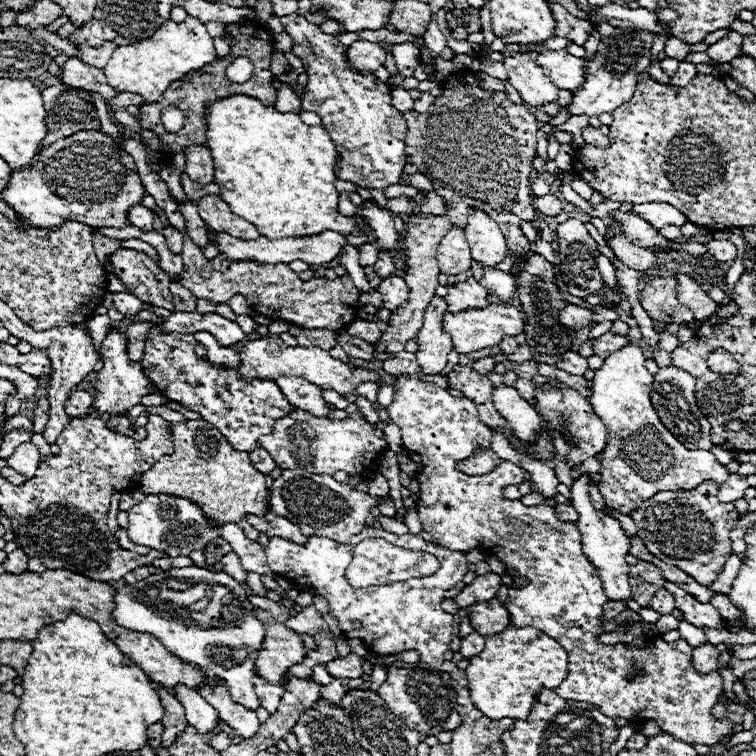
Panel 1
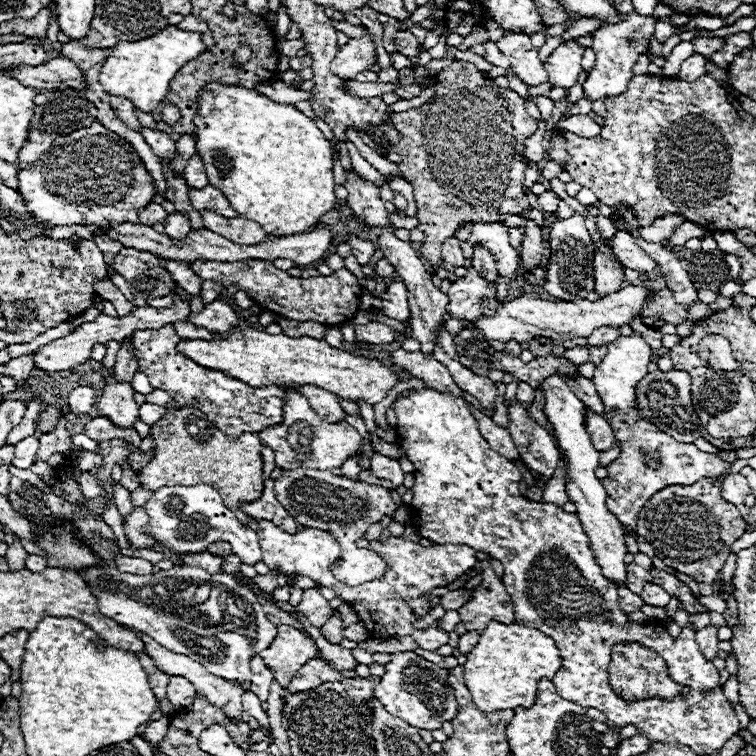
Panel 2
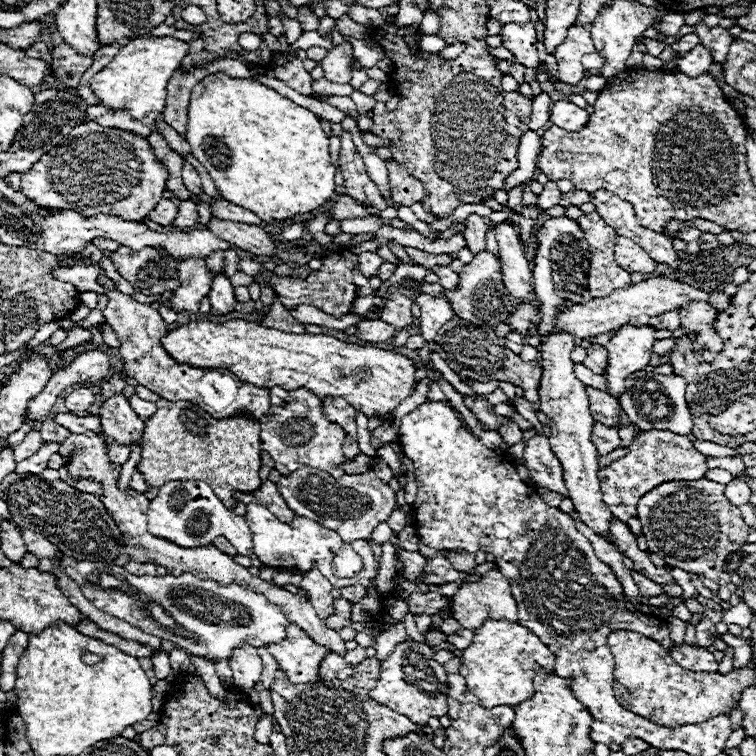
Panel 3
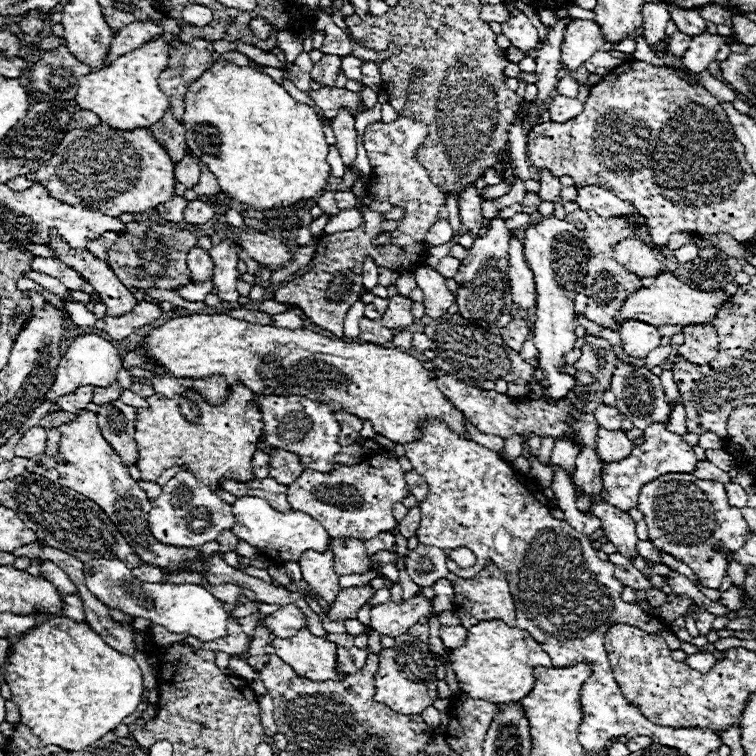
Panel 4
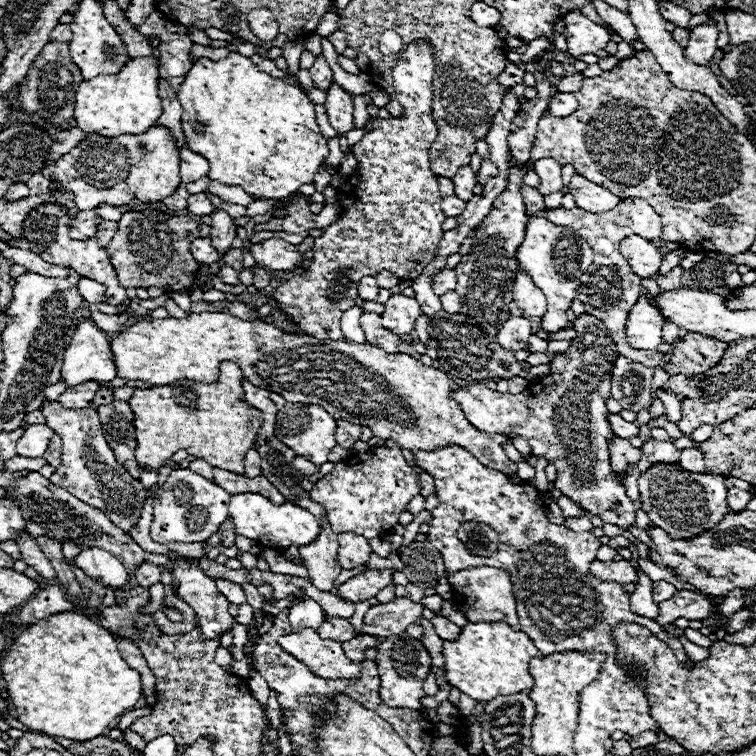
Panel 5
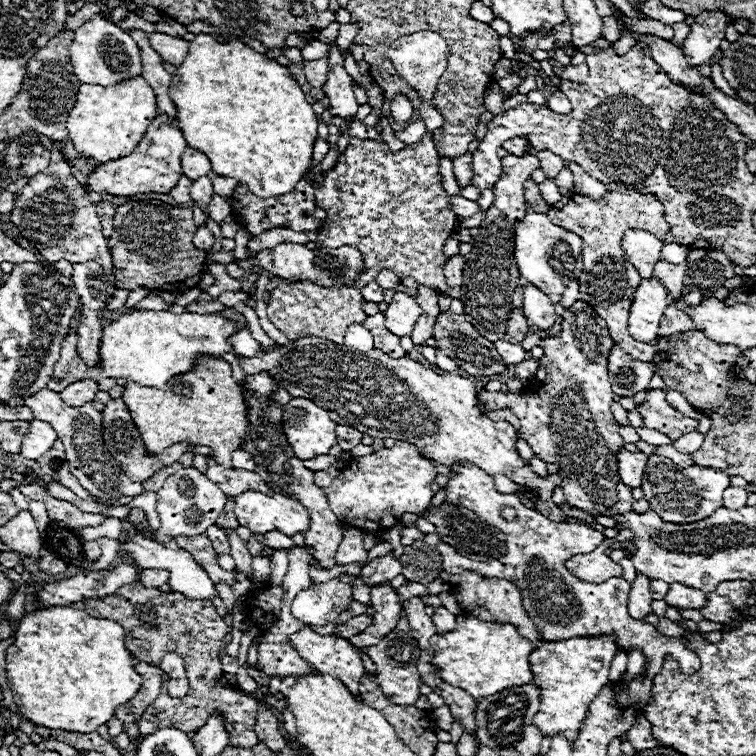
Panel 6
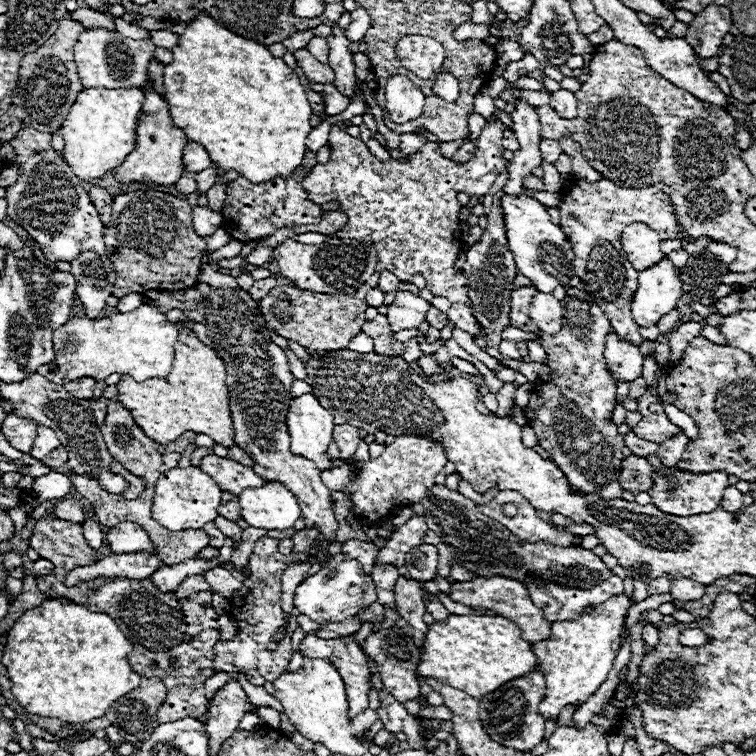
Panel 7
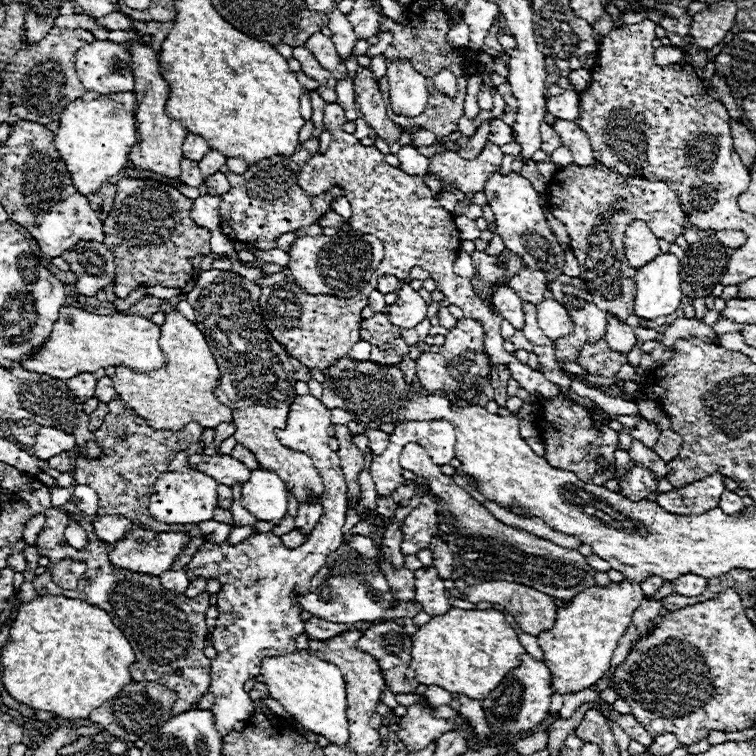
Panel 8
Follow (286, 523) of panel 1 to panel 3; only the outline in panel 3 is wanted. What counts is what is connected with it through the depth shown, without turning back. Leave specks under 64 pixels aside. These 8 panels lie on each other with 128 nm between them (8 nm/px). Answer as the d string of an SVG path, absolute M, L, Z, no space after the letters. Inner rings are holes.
M270 480L262 482L262 486L256 492L236 492L234 494L236 500L250 504L250 502L260 502L264 504L274 516L280 516L280 520L292 520L294 512L288 508L288 504L284 502L284 498L278 492L278 486Z

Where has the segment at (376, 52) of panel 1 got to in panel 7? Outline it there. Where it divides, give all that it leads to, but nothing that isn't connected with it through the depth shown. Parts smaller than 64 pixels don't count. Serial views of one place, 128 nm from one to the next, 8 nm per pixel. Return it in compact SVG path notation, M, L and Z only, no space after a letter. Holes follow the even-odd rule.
M306 48L296 50L294 58L310 82L320 82L320 84L332 84L334 82L334 78L336 78L334 70L328 64L318 62Z

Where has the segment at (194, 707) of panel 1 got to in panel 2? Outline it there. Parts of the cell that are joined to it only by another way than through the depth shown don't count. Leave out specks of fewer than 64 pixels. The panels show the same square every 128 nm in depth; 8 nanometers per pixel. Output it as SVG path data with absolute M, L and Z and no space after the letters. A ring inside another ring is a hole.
M170 676L166 695L176 710L190 710L196 696L196 690L186 678Z

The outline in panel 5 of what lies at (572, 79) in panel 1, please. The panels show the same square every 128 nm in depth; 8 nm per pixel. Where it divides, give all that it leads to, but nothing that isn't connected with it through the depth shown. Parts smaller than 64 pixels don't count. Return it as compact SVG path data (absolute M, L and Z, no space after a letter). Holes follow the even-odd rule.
M570 10L568 16L564 16L566 24L566 40L568 40L568 52L576 58L580 54L592 54L600 48L606 48L610 42L610 36L604 26L592 22L586 18L580 10Z

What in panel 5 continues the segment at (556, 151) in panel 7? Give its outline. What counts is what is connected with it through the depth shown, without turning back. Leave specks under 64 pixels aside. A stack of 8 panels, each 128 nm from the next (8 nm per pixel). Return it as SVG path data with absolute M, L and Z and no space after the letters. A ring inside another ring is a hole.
M540 158L534 162L534 172L540 176L540 186L538 190L542 194L550 194L550 192L558 192L562 188L562 166L552 160L552 158Z

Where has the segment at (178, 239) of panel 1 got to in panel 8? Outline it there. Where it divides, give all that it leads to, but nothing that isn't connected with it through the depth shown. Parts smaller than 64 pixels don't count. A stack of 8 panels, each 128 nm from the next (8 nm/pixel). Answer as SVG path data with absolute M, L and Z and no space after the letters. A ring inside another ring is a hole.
M210 148L208 154L200 160L200 170L204 172L204 178L206 178L206 176L210 176L212 172L218 172L222 164L226 164L226 156L220 154L216 148Z

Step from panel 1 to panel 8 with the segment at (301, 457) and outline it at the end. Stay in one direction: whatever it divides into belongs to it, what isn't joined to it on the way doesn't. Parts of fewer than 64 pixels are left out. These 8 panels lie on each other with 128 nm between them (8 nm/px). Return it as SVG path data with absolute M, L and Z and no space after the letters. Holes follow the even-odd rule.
M296 396L284 430L276 430L276 436L300 452L312 456L318 474L324 480L324 516L316 524L314 532L298 548L286 548L280 536L272 532L262 532L250 536L240 544L230 544L228 540L214 544L204 542L186 564L188 580L196 578L216 578L220 582L220 592L216 594L218 618L214 622L212 642L218 656L212 660L210 692L216 696L212 712L216 712L216 728L228 734L234 730L238 720L248 720L252 716L252 700L244 692L244 682L256 674L256 666L264 656L282 656L296 652L296 638L304 634L304 622L300 620L302 606L294 596L308 590L310 578L324 566L326 556L344 544L344 518L346 518L346 482L340 468L338 454L328 446L330 410L314 396Z

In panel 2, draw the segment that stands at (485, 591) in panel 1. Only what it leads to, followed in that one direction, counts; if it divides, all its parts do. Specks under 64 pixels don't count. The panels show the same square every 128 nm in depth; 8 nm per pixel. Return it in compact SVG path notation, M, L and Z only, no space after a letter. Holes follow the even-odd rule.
M450 590L440 598L440 606L444 610L458 610L466 604L466 600L470 598L470 590Z

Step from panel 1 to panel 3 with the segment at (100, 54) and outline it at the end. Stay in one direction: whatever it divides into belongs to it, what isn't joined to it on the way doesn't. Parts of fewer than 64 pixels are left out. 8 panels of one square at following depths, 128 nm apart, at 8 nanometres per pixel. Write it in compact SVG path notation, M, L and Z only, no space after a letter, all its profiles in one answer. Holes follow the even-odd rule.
M60 44L50 52L50 68L52 68L52 78L56 84L68 90L76 90L82 74L90 68L92 58L82 56L76 50L72 50L68 44Z

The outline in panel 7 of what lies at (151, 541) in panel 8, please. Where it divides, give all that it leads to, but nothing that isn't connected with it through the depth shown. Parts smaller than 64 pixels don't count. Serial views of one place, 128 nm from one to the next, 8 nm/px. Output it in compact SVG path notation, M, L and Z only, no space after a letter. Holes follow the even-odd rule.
M132 552L132 554L110 554L92 566L76 566L66 574L66 586L76 586L78 582L94 580L98 576L106 578L148 578L160 568L162 560L158 552Z

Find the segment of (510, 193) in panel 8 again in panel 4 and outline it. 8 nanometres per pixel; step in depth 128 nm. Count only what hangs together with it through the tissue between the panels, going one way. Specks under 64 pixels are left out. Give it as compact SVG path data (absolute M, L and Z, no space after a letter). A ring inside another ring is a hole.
M554 216L542 218L536 224L530 224L524 232L524 260L534 272L536 288L538 288L538 306L536 306L536 322L532 328L532 342L536 344L540 352L540 366L546 370L544 396L558 400L566 396L566 392L576 384L572 376L560 374L558 368L562 368L562 354L574 348L574 296L584 292L584 272L588 266L588 246L584 240L580 240L580 232L572 228L572 224L558 220Z

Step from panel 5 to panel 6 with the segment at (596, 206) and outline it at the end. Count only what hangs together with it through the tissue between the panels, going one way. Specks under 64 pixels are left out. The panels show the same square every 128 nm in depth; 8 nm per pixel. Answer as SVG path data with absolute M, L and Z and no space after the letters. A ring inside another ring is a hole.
M568 162L566 166L574 174L574 192L584 192L588 196L604 196L606 186L602 182L598 182L592 176L588 176L576 162Z

